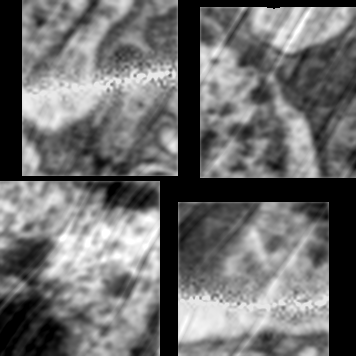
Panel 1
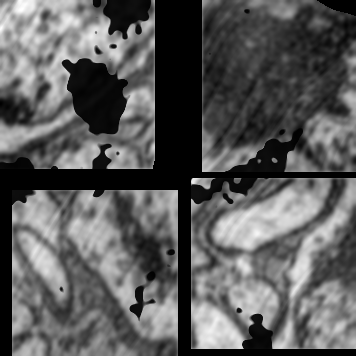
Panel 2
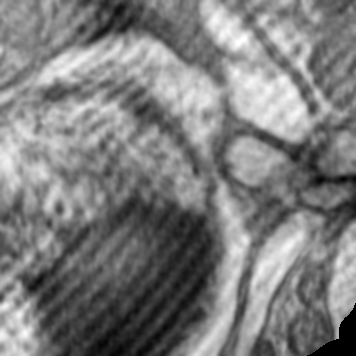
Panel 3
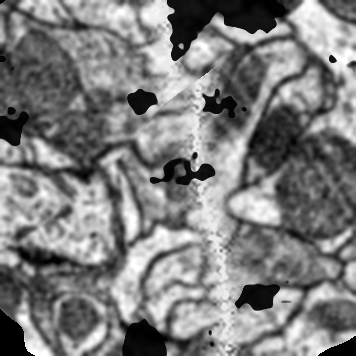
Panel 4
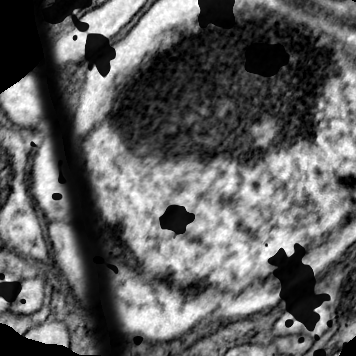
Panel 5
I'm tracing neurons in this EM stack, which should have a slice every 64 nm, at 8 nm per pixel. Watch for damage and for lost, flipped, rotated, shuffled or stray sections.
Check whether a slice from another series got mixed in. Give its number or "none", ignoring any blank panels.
4

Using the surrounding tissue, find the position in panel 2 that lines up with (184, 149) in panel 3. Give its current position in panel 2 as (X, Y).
(308, 340)

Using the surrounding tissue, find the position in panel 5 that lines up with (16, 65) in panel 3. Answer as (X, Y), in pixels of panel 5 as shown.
(210, 347)

